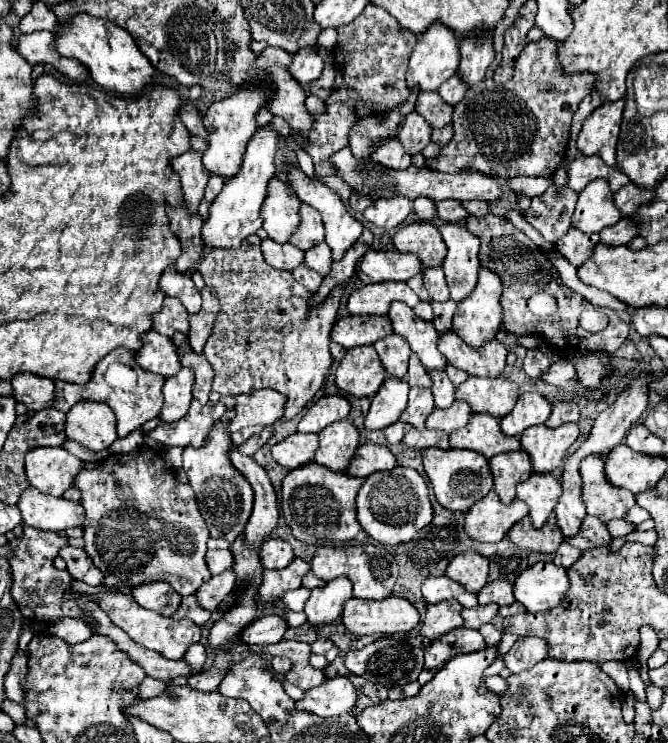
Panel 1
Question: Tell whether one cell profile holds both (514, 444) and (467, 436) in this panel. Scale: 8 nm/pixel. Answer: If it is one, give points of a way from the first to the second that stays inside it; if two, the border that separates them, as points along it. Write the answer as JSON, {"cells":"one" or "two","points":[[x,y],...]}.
{"cells":"one","points":[[493,438]]}

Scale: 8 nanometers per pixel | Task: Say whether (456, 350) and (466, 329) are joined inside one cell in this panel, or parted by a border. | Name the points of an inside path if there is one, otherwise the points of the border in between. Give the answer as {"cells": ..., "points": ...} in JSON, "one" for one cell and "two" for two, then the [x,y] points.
{"cells":"two","points":[[452,330],[455,336],[460,337],[466,345],[469,345],[469,348],[476,351],[481,351],[490,341],[496,339]]}

